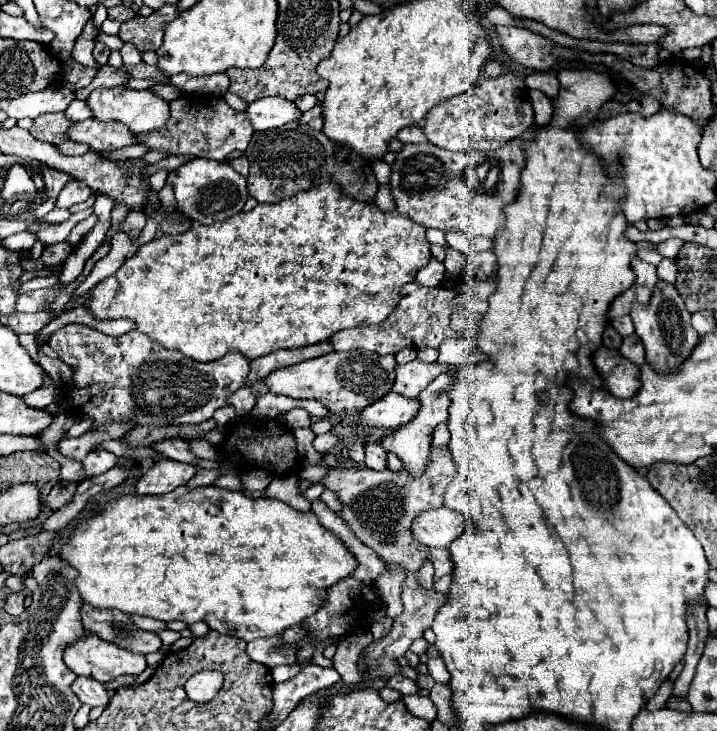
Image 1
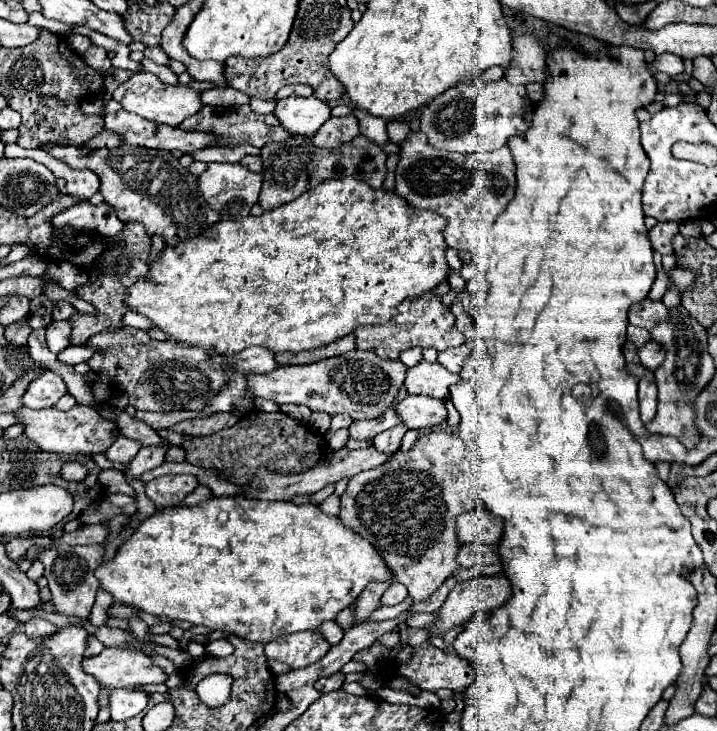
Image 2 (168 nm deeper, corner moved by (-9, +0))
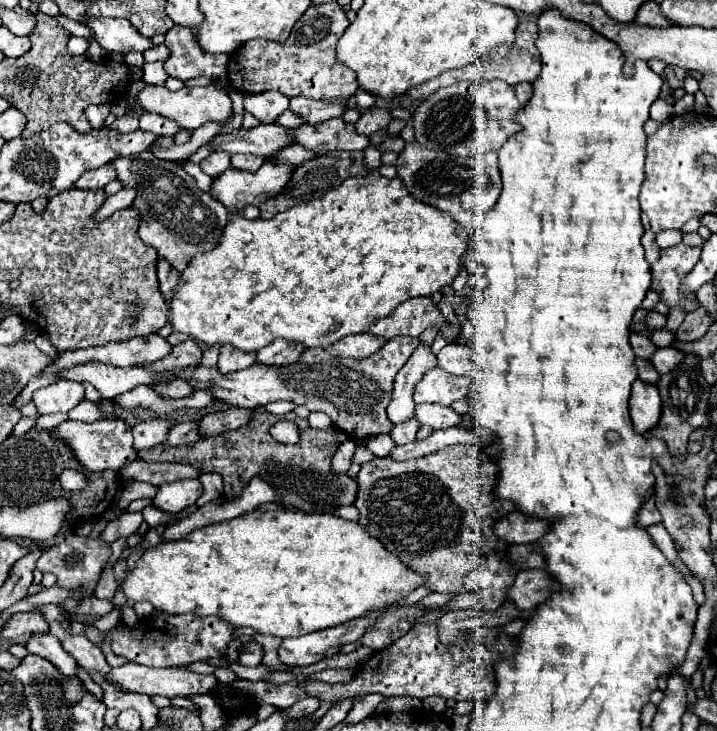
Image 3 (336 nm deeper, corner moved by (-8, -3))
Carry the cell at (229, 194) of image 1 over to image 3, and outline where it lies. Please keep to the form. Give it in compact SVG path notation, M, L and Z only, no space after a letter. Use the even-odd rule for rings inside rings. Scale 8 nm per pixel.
M266 161L256 173L228 169L212 183L212 197L228 211L242 211L246 205L260 205L278 195L292 179L294 165Z

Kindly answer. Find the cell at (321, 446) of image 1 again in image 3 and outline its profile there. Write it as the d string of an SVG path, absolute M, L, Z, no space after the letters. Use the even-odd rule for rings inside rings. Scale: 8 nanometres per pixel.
M378 435L378 437L372 437L366 441L366 447L376 455L376 457L384 457L388 455L388 451L392 447L396 447L396 443L392 441L390 435Z

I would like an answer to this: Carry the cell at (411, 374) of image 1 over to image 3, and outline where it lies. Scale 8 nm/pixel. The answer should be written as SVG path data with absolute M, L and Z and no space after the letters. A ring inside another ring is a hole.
M434 367L414 387L414 401L452 405L454 401L464 399L468 395L470 385L472 385L470 377L454 377L442 371L440 367Z

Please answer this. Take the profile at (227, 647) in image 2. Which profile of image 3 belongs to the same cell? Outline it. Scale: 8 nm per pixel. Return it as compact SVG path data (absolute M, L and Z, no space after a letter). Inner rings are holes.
M255 641L248 642L239 653L239 663L244 666L257 666L262 662L264 651Z

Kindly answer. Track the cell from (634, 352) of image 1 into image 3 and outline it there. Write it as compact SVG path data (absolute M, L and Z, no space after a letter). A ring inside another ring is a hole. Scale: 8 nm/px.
M664 347L664 349L658 349L658 351L654 353L652 365L654 365L654 369L656 369L660 375L664 375L664 373L676 369L676 367L682 363L682 359L684 359L684 353L682 353L682 351L676 351L674 347Z

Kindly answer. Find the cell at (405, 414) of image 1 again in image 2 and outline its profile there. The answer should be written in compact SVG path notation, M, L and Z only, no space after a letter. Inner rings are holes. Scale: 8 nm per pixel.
M407 396L395 406L397 416L403 420L407 428L431 428L447 418L447 410L443 400L435 400L429 396Z

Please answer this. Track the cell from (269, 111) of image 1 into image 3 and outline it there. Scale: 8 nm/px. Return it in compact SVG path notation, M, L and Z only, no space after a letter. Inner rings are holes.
M292 97L290 109L310 125L310 123L320 123L320 121L326 121L332 117L342 117L342 113L346 111L346 103L344 101L314 101L308 97Z

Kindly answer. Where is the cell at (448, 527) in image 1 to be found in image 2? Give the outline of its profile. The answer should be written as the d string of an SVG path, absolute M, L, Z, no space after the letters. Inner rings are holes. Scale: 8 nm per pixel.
M471 510L455 518L455 534L459 544L497 544L503 534L503 520L491 516L487 510Z

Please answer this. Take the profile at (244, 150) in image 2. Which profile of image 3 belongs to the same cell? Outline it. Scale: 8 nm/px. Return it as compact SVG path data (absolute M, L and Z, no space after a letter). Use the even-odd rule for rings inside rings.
M290 145L282 149L276 157L270 157L266 161L288 161L290 165L302 165L306 159L318 159L320 153L314 153L310 149L302 149L300 145Z

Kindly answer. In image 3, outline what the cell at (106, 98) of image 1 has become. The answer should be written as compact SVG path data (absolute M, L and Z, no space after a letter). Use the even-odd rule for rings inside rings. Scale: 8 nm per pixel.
M218 77L216 85L208 85L208 87L182 87L180 91L170 91L166 87L146 85L142 89L142 93L138 95L138 101L142 103L142 107L148 113L160 113L166 119L176 121L180 127L194 131L194 129L202 127L204 123L208 123L208 121L224 123L232 115L232 99L228 97L226 85L228 85L226 77Z

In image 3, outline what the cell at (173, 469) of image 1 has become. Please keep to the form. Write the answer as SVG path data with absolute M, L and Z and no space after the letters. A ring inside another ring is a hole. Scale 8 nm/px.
M182 479L182 481L160 485L152 505L160 511L166 511L166 513L180 513L180 511L196 505L200 495L202 495L200 481Z

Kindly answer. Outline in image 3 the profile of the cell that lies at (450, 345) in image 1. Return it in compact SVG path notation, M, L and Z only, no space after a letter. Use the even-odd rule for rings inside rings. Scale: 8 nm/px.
M448 343L438 353L438 367L452 375L468 375L468 371L472 369L470 347L466 347L464 343Z

